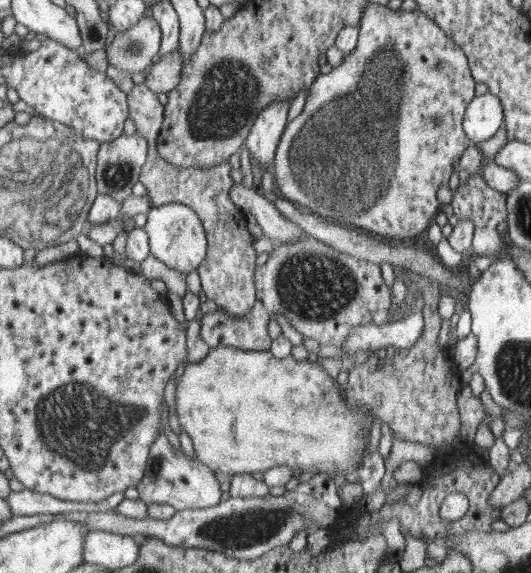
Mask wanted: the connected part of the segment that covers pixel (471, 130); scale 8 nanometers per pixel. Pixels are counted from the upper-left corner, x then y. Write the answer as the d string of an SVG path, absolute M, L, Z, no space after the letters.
M486 93L475 97L465 112L465 135L473 144L486 142L497 134L504 118L504 107L497 96Z

